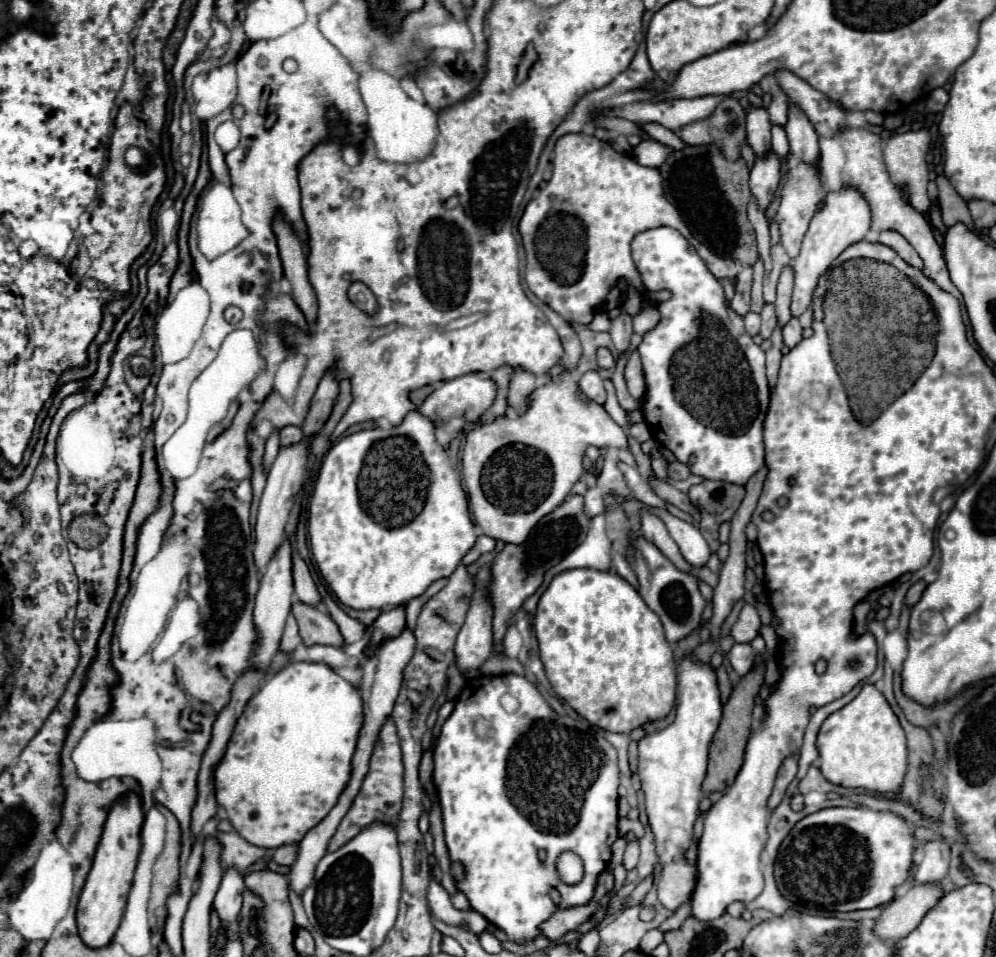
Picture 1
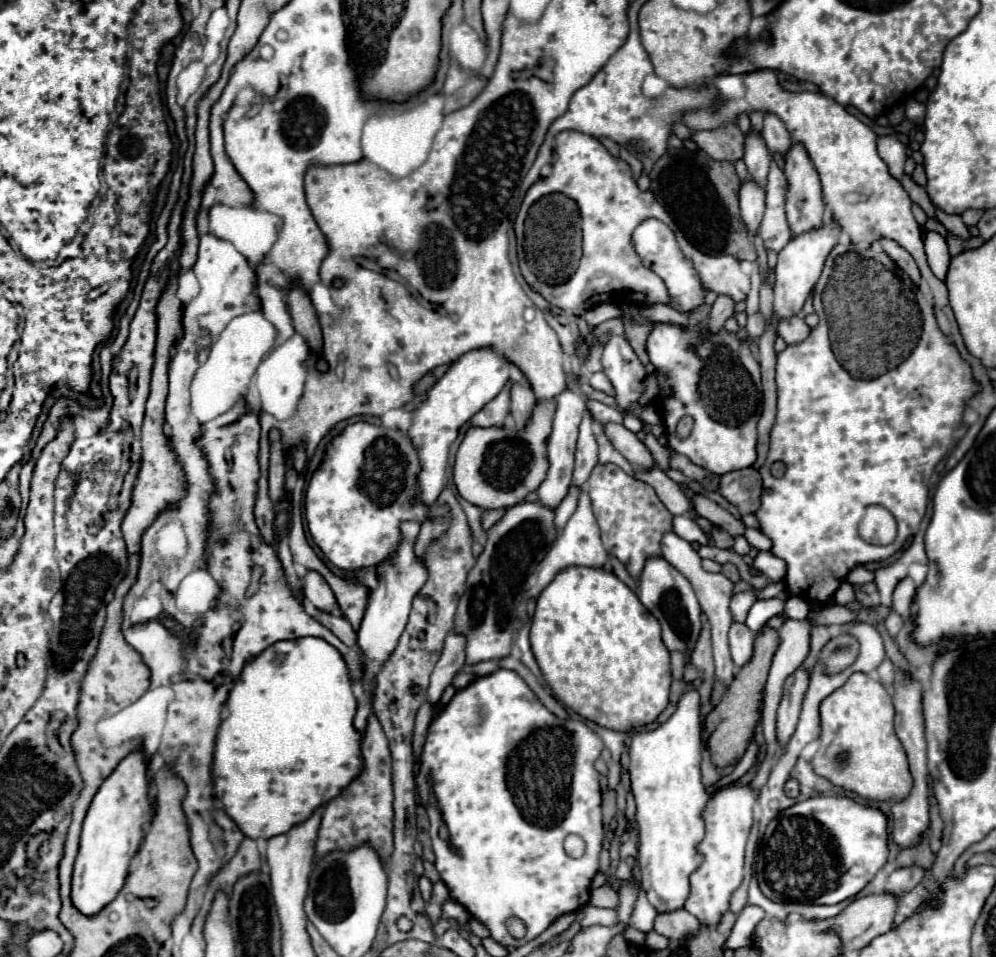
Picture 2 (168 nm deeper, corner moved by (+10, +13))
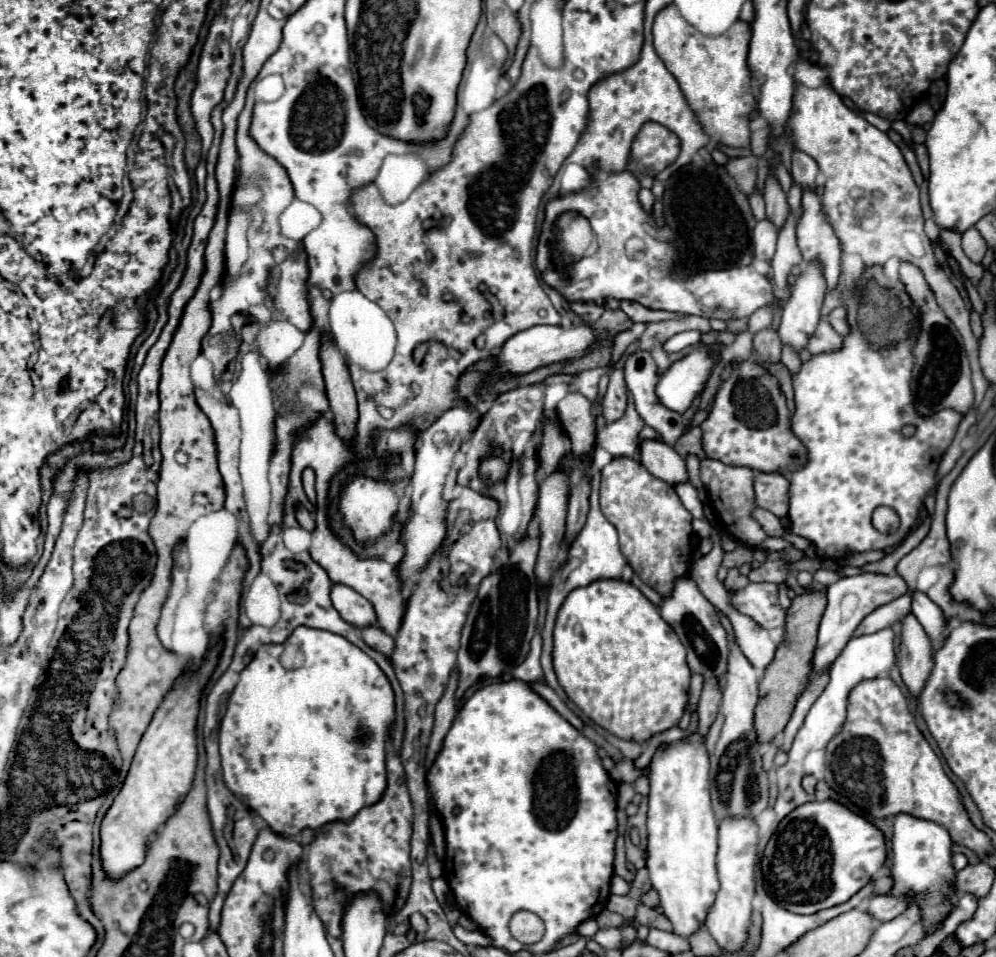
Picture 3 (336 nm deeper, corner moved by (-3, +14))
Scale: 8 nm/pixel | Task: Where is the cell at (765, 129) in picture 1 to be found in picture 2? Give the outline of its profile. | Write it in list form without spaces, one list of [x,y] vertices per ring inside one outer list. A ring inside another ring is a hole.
[[[751,128],[751,132],[745,136],[745,156],[743,156],[747,168],[749,168],[749,178],[755,180],[757,184],[765,186],[765,178],[769,174],[769,164],[771,164],[771,154],[767,150],[767,144],[759,132]]]

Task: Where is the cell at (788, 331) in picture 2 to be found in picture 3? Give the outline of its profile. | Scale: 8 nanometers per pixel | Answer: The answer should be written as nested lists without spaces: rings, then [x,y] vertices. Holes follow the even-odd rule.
[[[820,319],[816,333],[810,337],[808,351],[812,355],[820,355],[820,353],[838,351],[840,347],[842,347],[842,335],[838,335],[826,319]]]

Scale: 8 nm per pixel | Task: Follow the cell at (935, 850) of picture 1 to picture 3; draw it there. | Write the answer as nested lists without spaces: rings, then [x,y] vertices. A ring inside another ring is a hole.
[[[878,895],[878,897],[872,897],[870,899],[870,905],[868,905],[868,913],[878,919],[878,921],[890,921],[894,917],[898,917],[900,913],[904,913],[908,907],[906,899],[902,897],[894,897],[894,895]]]

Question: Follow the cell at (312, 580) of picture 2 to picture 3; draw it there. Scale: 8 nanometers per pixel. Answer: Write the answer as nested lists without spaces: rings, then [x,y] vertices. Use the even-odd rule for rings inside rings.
[[[334,585],[330,597],[332,597],[332,603],[334,603],[336,611],[340,613],[340,617],[344,621],[348,621],[350,625],[354,625],[358,629],[376,625],[378,619],[376,619],[376,611],[374,611],[372,603],[366,601],[354,589],[350,589],[346,585]]]

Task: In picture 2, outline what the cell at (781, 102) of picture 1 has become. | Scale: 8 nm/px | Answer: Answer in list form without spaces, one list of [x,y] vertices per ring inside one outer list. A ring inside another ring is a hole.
[[[765,112],[765,120],[763,120],[763,138],[765,144],[771,152],[779,152],[785,154],[785,150],[791,146],[791,136],[785,128],[785,124],[781,122],[781,118],[777,118],[777,114],[773,112]]]

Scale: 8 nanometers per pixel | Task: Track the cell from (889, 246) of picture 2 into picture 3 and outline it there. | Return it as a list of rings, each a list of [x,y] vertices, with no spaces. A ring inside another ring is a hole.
[[[910,263],[900,265],[900,281],[904,283],[906,293],[920,311],[920,333],[912,347],[914,355],[912,391],[914,391],[916,411],[922,415],[932,415],[942,409],[954,409],[960,415],[966,415],[974,405],[974,389],[970,383],[970,365],[964,353],[962,337],[954,329],[954,325],[948,325],[950,321],[938,307],[934,293],[930,293],[926,279],[922,277],[922,273],[918,273],[918,269],[914,269],[914,265]]]

